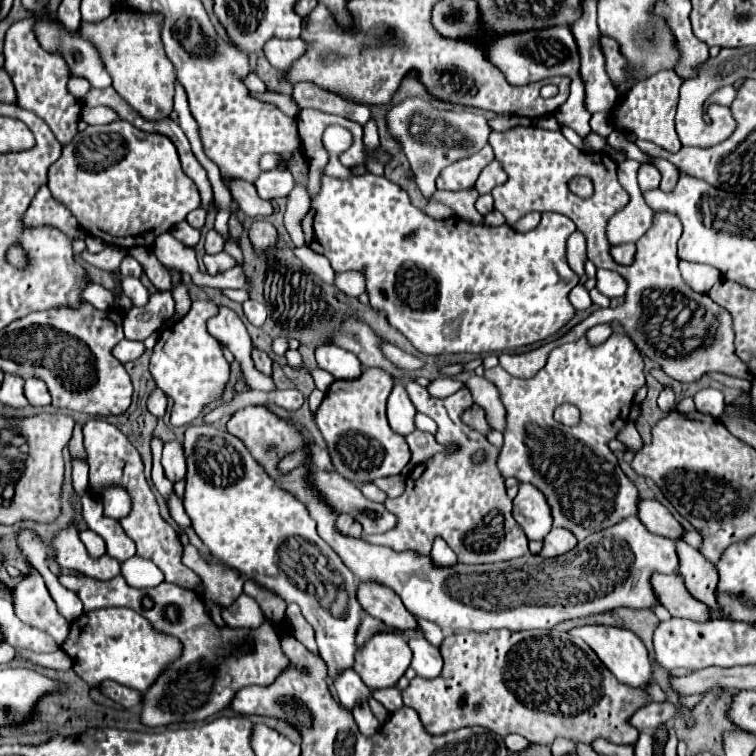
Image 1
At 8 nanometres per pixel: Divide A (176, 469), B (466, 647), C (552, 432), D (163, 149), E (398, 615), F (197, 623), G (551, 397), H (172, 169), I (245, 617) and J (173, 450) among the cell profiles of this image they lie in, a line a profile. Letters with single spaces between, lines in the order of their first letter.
A J
B
C G
D H
E
F
I

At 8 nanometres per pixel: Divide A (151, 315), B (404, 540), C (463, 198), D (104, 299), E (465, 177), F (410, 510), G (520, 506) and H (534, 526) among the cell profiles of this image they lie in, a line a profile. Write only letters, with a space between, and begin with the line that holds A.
A
B F
C
D
E
G H

